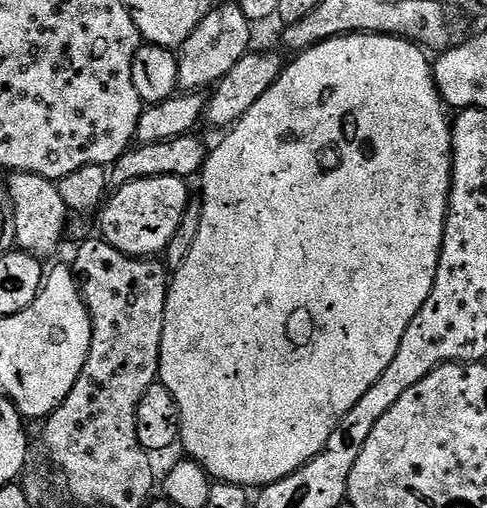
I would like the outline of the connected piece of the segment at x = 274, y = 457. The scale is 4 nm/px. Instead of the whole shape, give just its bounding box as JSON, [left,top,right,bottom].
[159,32,453,490]

